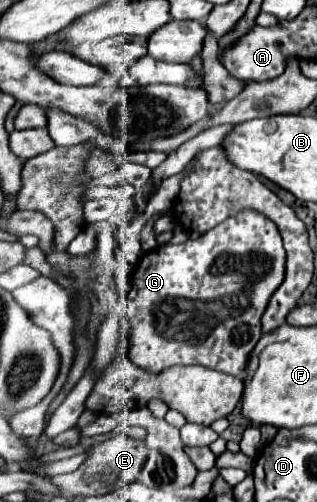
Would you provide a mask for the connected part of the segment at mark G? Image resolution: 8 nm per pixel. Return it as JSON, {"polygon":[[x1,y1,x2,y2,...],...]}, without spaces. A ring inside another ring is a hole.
{"polygon":[[244,210,238,216,224,220,214,230,208,230,206,234,202,234,196,240,186,240,184,244,164,244,148,254,144,254,134,270,134,276,132,276,132,290,128,294,128,314,126,314,126,320,122,322,122,328,126,328,130,332,130,340,132,340,132,348,128,354,130,360,150,372,160,372,160,370,174,366,174,364,202,364,202,366,214,368,218,372,226,372,226,374,242,378,244,370,246,370,246,360,250,358,250,352,254,350,254,346,258,344,258,340,262,336,260,318,268,306,270,296,276,292,276,288,284,280,284,264,286,264,286,252,284,252,278,228,268,218,264,218,262,214,258,214,254,210]]}

